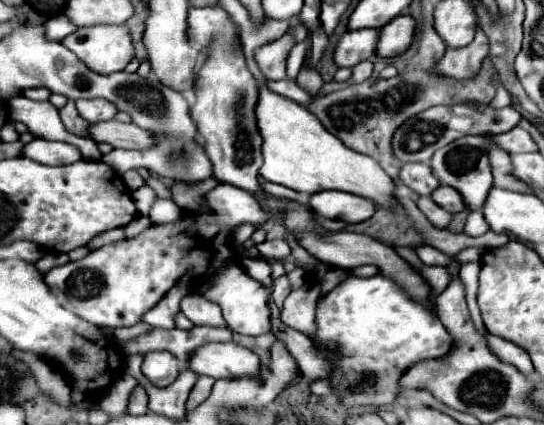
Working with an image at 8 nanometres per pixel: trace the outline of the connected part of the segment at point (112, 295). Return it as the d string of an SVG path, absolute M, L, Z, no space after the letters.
M217 184L209 194L205 194L205 210L203 212L189 212L179 220L167 222L167 224L151 224L135 238L125 238L121 242L111 242L109 246L101 246L99 250L89 252L85 258L79 258L75 262L67 262L63 266L57 266L45 274L45 282L51 288L51 292L59 298L59 302L65 308L75 310L81 318L101 326L101 328L125 328L135 326L141 322L143 314L149 312L157 302L187 274L191 274L195 280L203 280L209 284L209 288L203 294L209 302L215 302L223 310L223 318L227 320L229 328L233 332L245 334L245 336L261 336L271 330L269 326L269 306L267 298L269 292L259 282L255 282L243 266L237 262L231 236L233 232L243 226L251 224L255 228L261 228L271 214L245 190L237 186Z

